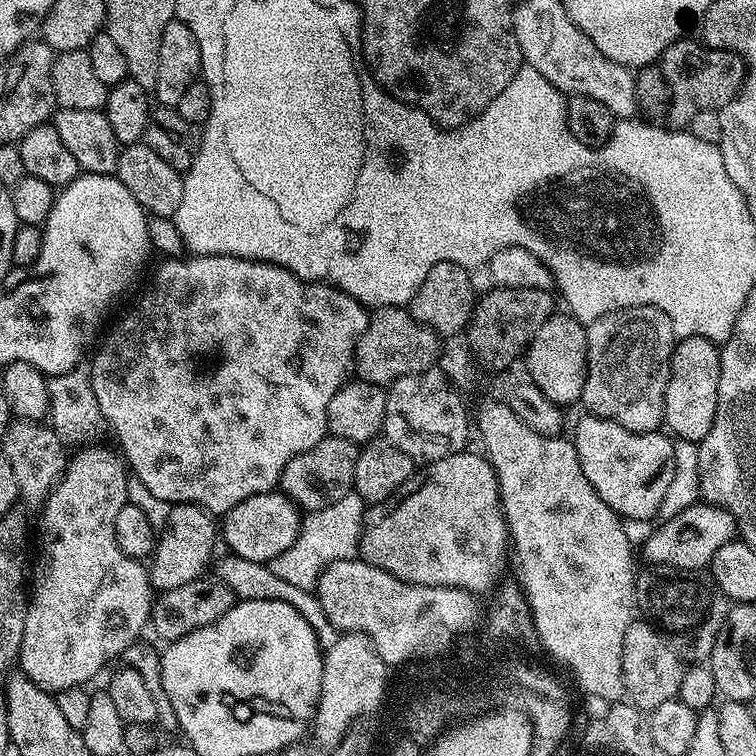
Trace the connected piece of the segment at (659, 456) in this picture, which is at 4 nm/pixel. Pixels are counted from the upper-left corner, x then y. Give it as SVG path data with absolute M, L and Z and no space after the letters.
M601 416L585 417L576 424L574 443L582 462L582 474L590 478L598 498L628 522L659 517L666 490L670 490L670 478L674 478L673 437L660 430L631 432Z

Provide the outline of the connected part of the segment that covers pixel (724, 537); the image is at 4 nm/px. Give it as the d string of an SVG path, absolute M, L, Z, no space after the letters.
M703 502L691 504L659 526L661 528L654 529L644 544L644 556L648 559L645 561L649 565L665 564L675 568L704 570L711 565L714 554L738 536L736 519L726 509Z

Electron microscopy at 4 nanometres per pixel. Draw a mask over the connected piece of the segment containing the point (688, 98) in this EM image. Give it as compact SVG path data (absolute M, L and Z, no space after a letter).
M681 38L673 42L661 55L658 61L660 72L666 78L670 90L667 123L673 129L687 129L694 114L702 110L725 108L744 84L744 60L732 52L721 48L709 48L699 39Z

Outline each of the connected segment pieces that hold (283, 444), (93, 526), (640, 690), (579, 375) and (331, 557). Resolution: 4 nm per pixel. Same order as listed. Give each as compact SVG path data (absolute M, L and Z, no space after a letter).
M192 254L187 258L189 260L184 260L185 258L165 259L163 261L165 264L157 270L156 277L153 278L152 285L148 288L148 293L137 302L136 309L129 316L122 317L117 322L116 329L101 342L100 349L96 352L96 357L90 360L92 385L94 386L94 398L98 398L100 413L104 416L104 424L107 427L112 427L112 432L116 435L117 442L120 443L121 449L119 448L119 451L122 453L131 475L135 479L140 480L142 486L146 486L146 490L150 490L150 494L154 498L164 500L169 506L173 504L197 504L199 508L205 508L205 510L211 512L213 517L220 518L223 517L224 513L234 510L234 506L238 506L238 502L246 502L246 498L254 498L254 494L273 491L280 483L282 470L286 470L286 462L290 462L290 458L294 458L298 454L309 452L314 446L318 446L320 440L329 435L326 410L330 406L330 398L334 398L334 394L338 394L340 387L349 383L350 377L353 375L356 344L360 340L360 335L366 330L370 312L365 305L360 304L354 298L350 298L350 294L332 287L331 284L321 284L315 280L300 280L294 274L290 274L290 270L279 268L276 264L267 264L261 260L234 258L233 256L201 256Z
M96 446L81 447L77 451L81 452L69 459L59 482L52 487L47 502L38 512L38 516L40 516L40 557L36 560L36 576L40 581L37 582L36 589L31 589L30 592L30 603L26 614L26 626L22 634L18 668L19 671L26 673L30 682L34 682L42 690L53 694L67 688L79 688L87 685L89 683L87 680L94 679L103 670L104 664L110 663L114 658L115 660L120 658L127 647L141 639L140 631L149 627L152 614L154 589L151 580L148 578L148 568L141 561L122 554L122 550L116 544L114 538L114 518L118 514L118 510L122 510L122 506L128 503L129 469L126 467L125 461L115 451L112 453L108 448L92 447Z
M633 619L632 625L626 630L626 638L622 638L622 678L624 679L624 696L641 710L651 710L662 706L662 702L677 699L682 686L682 674L686 667L685 661L668 645L664 635L647 620Z
M554 314L546 322L542 322L538 334L529 342L526 349L528 360L527 379L546 398L561 406L567 406L581 399L584 394L584 383L588 373L588 330L571 314Z
M349 494L322 510L307 513L300 525L298 538L294 538L294 546L270 562L274 574L292 585L315 589L316 580L326 566L339 560L351 560L357 555L365 511L364 501L355 494Z

